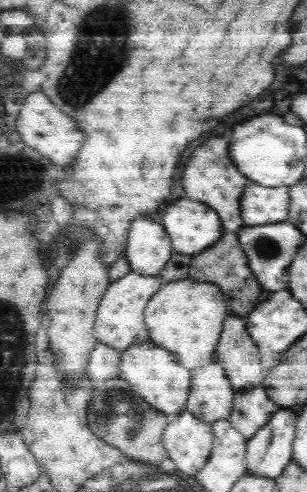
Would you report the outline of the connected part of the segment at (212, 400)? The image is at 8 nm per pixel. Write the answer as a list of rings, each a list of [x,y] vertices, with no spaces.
[[[215,355],[211,363],[190,371],[191,388],[186,410],[207,423],[228,420],[236,391]]]

